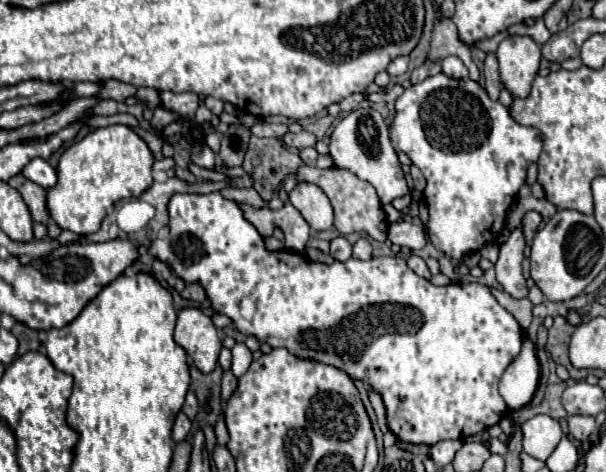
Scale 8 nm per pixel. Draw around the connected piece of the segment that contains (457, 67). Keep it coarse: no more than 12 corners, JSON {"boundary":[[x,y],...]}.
{"boundary":[[448,56],[442,72],[448,78],[468,78],[468,68],[460,58]]}

